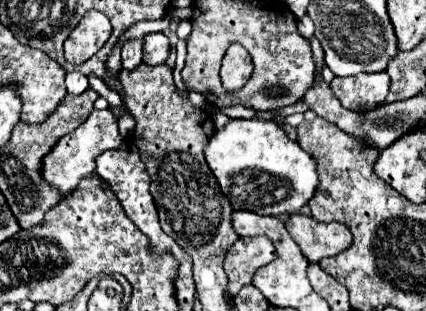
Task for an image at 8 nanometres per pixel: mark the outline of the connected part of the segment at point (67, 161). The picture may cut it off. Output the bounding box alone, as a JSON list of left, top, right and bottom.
[43,109,121,193]

